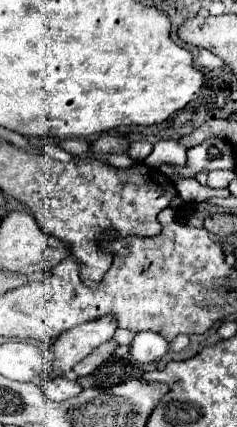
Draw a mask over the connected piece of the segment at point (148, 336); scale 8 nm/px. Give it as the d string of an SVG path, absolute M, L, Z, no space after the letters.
M140 332L130 342L130 356L140 364L158 360L166 352L168 352L168 342L154 332Z

